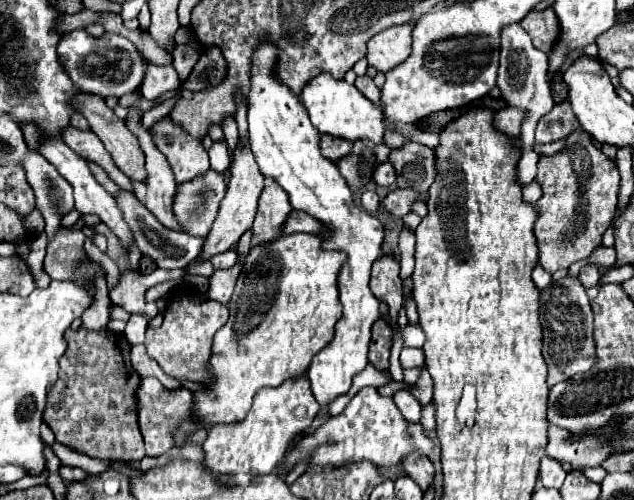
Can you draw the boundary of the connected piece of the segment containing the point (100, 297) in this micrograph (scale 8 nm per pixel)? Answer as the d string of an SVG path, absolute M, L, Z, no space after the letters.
M99 273L95 277L97 292L95 294L95 303L83 313L83 327L91 329L91 331L99 331L105 329L109 323L109 307L111 307L111 299L109 299L109 291L105 278L106 273Z

